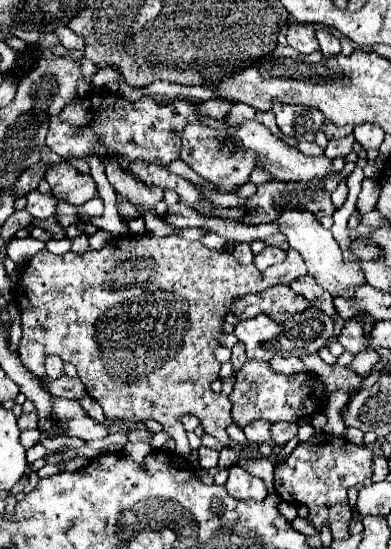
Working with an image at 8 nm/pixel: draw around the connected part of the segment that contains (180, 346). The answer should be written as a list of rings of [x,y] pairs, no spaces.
[[[147,232],[141,235],[125,236],[122,238],[114,238],[110,240],[102,250],[88,250],[84,254],[76,254],[76,252],[66,252],[62,256],[56,256],[48,250],[40,250],[36,252],[24,272],[22,272],[22,278],[18,282],[18,290],[16,290],[16,302],[20,304],[22,308],[22,340],[18,344],[18,352],[20,352],[20,358],[22,358],[22,364],[36,376],[44,376],[44,358],[50,356],[50,354],[56,354],[62,358],[62,362],[70,362],[76,366],[78,370],[78,378],[82,380],[82,384],[86,386],[86,392],[90,398],[94,398],[108,420],[120,420],[120,422],[144,422],[148,418],[160,422],[164,426],[164,432],[168,432],[174,440],[176,440],[176,454],[180,458],[188,458],[188,438],[184,434],[184,426],[182,426],[182,416],[186,414],[194,414],[202,420],[202,426],[208,434],[212,434],[214,438],[218,438],[226,448],[230,446],[230,438],[226,434],[226,428],[230,424],[234,424],[232,420],[232,414],[230,414],[230,398],[224,396],[224,394],[216,394],[212,392],[210,384],[212,380],[218,380],[218,372],[220,372],[220,362],[214,358],[214,348],[218,348],[218,338],[222,334],[220,326],[224,322],[224,316],[230,312],[230,306],[232,306],[232,300],[236,300],[238,296],[244,296],[244,294],[256,294],[256,292],[262,292],[270,286],[276,286],[276,284],[290,284],[292,280],[300,278],[306,274],[306,264],[304,260],[300,260],[300,254],[296,250],[288,250],[288,256],[282,264],[276,264],[272,268],[268,268],[266,272],[258,272],[254,268],[254,264],[238,264],[236,258],[228,252],[216,252],[216,250],[210,250],[206,248],[200,240],[192,242],[192,240],[184,240],[180,236],[166,236],[158,237],[150,235]]]

